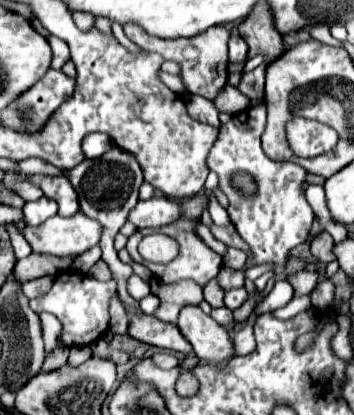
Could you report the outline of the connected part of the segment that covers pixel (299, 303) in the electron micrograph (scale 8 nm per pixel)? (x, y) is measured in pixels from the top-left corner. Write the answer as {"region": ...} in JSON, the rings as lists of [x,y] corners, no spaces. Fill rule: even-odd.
{"region":[[[310,295],[294,297],[286,306],[279,308],[273,312],[278,319],[289,319],[299,312],[308,309],[312,306]]]}

